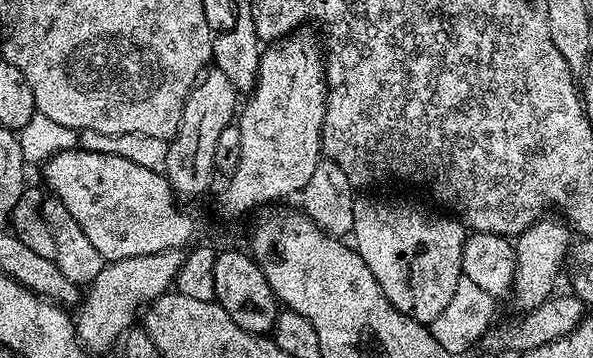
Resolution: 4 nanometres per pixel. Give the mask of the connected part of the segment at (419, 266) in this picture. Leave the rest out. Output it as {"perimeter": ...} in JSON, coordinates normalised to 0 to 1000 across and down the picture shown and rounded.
{"perimeter":[[[607,550],[595,584],[592,676],[624,763],[631,763],[637,796],[644,796],[644,818],[651,818],[658,852],[698,897],[728,905],[732,885],[752,863],[759,830],[766,830],[766,807],[779,774],[782,626],[749,595],[734,601],[688,567],[653,567],[648,556]]]}

